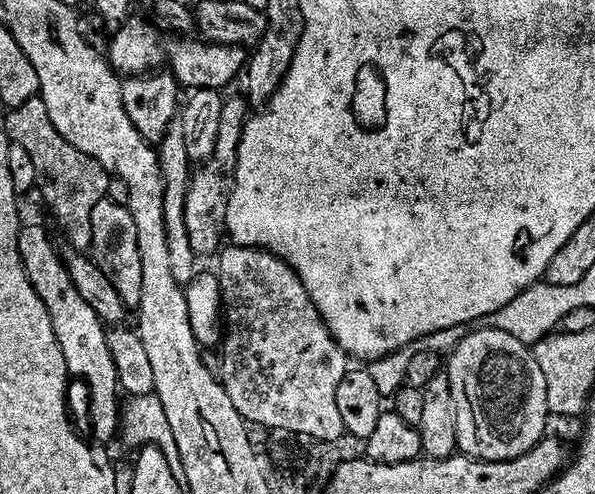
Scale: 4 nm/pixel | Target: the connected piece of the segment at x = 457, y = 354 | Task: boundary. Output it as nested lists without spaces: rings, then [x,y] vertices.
[[[473,329],[468,333],[446,362],[454,404],[458,404],[458,450],[479,462],[509,462],[530,452],[549,433],[546,376],[542,376],[542,368],[538,368],[538,360],[529,347],[514,340],[514,336],[506,336],[506,332],[487,329]]]

